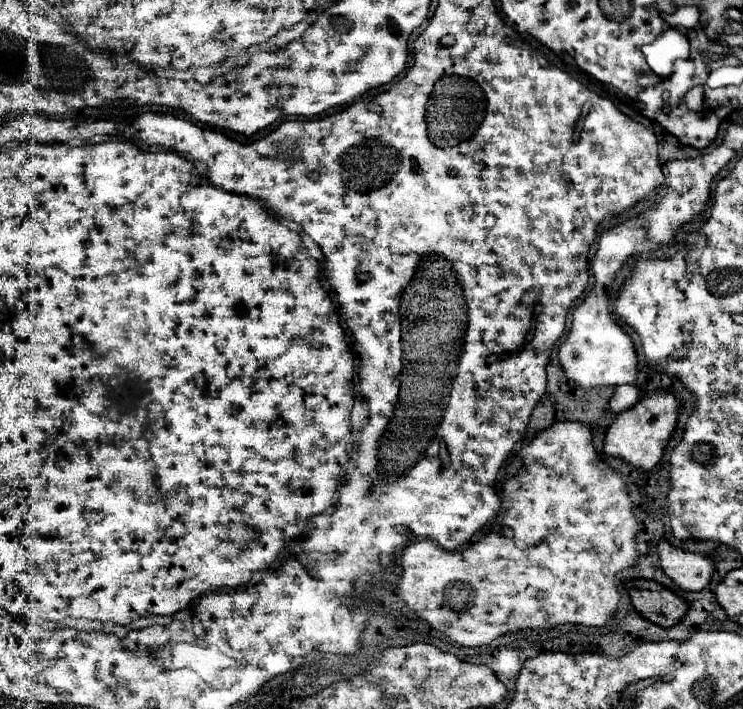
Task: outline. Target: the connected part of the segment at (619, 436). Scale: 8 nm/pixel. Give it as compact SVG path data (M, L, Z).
M665 390L645 394L635 406L621 412L615 418L615 422L609 426L607 436L605 436L605 454L619 456L625 462L639 466L643 470L655 468L663 456L663 450L665 450L673 430L675 430L681 404L683 402L677 396L673 396L671 392L665 392Z

